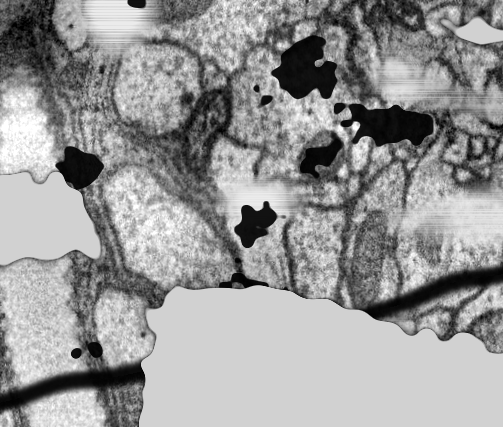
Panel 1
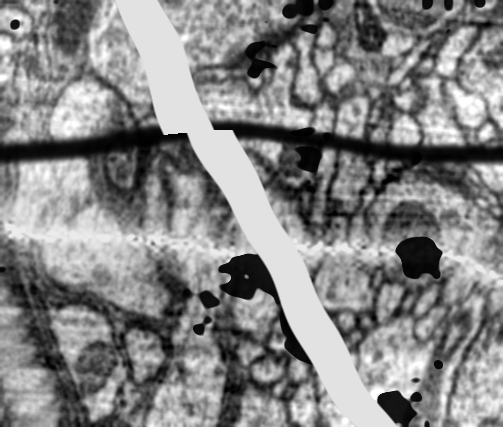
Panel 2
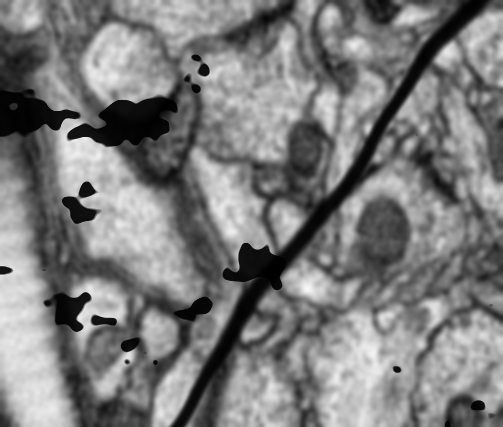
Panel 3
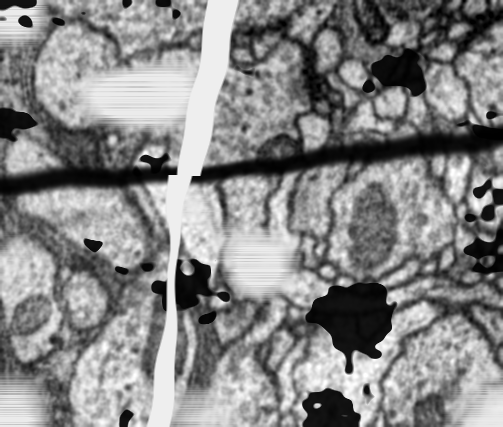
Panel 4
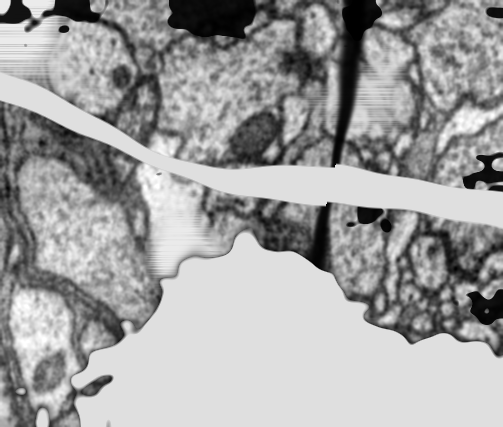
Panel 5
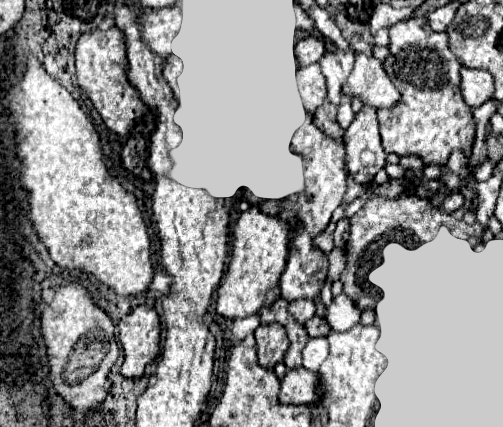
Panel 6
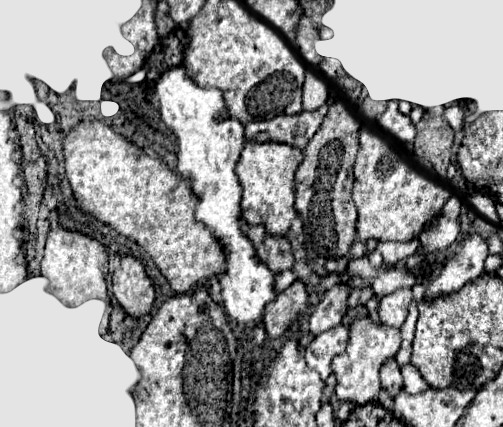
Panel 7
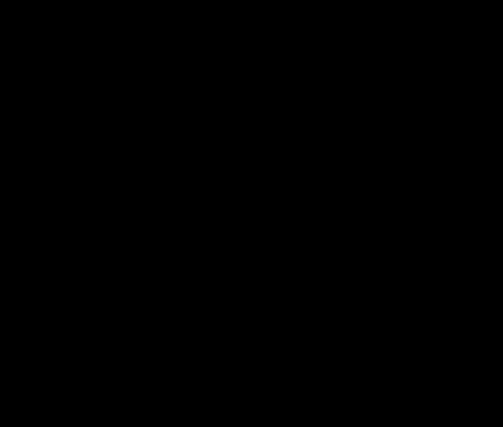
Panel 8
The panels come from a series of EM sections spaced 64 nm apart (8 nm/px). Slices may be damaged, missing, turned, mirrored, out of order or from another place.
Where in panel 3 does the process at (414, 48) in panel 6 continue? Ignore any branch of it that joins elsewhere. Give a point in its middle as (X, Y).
(424, 89)

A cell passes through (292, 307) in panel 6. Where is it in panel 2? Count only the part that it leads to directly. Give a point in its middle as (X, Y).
(345, 321)

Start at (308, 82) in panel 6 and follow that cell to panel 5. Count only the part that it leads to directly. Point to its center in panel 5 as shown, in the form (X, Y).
(297, 108)

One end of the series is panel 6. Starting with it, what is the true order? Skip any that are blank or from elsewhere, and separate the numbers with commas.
6, 2, 3, 4, 5, 1, 7

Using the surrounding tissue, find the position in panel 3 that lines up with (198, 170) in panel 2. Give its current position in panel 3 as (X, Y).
(233, 163)

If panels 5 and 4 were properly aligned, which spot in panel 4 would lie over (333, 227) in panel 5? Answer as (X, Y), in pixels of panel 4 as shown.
(389, 170)

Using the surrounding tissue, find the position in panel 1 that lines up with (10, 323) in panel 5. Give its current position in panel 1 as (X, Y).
(97, 331)

